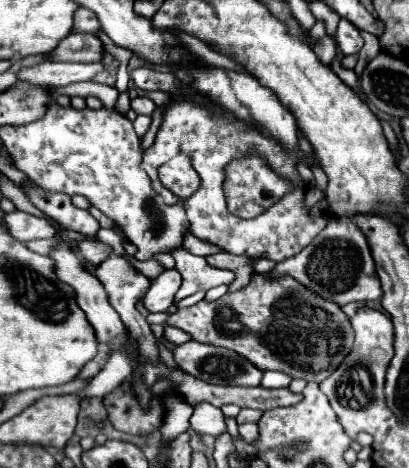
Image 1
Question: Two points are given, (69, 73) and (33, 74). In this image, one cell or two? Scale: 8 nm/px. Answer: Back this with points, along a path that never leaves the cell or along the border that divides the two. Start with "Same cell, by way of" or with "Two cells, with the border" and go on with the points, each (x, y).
Same cell, by way of (48, 68)

